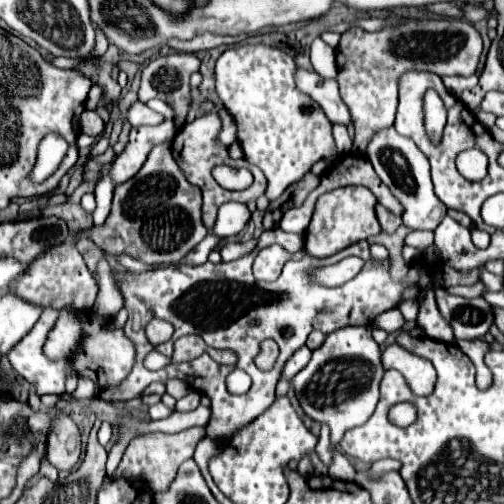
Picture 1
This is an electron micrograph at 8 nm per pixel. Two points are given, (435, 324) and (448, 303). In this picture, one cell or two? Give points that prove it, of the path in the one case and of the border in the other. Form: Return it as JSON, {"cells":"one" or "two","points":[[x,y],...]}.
{"cells":"two","points":[[435,290],[438,308],[440,309],[442,316],[450,323],[450,326],[452,326],[455,338]]}

